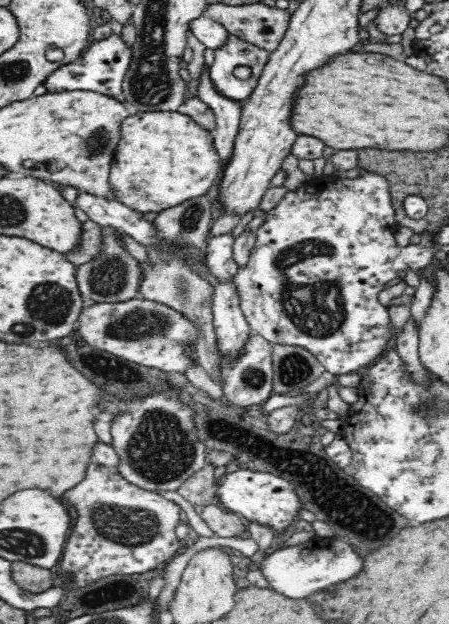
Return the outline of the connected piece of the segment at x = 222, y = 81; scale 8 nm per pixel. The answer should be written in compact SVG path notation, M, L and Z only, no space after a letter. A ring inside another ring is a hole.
M231 35L223 48L214 50L214 61L208 73L212 88L219 96L243 108L254 94L255 88L258 88L262 70L271 53ZM238 65L252 68L248 80L238 80L233 75L233 69Z

